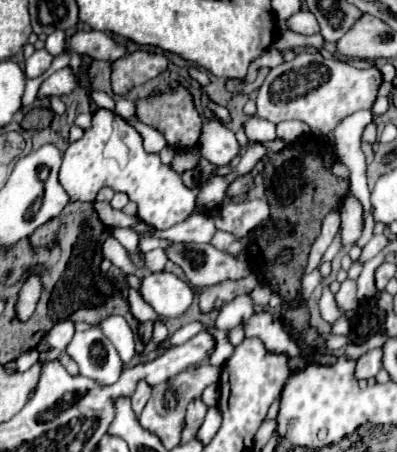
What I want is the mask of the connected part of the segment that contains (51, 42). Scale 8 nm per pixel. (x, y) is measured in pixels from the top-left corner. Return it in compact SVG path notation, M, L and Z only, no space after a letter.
M54 31L52 35L48 35L46 39L46 51L54 57L58 57L62 51L64 51L64 45L66 45L66 35L64 31Z

